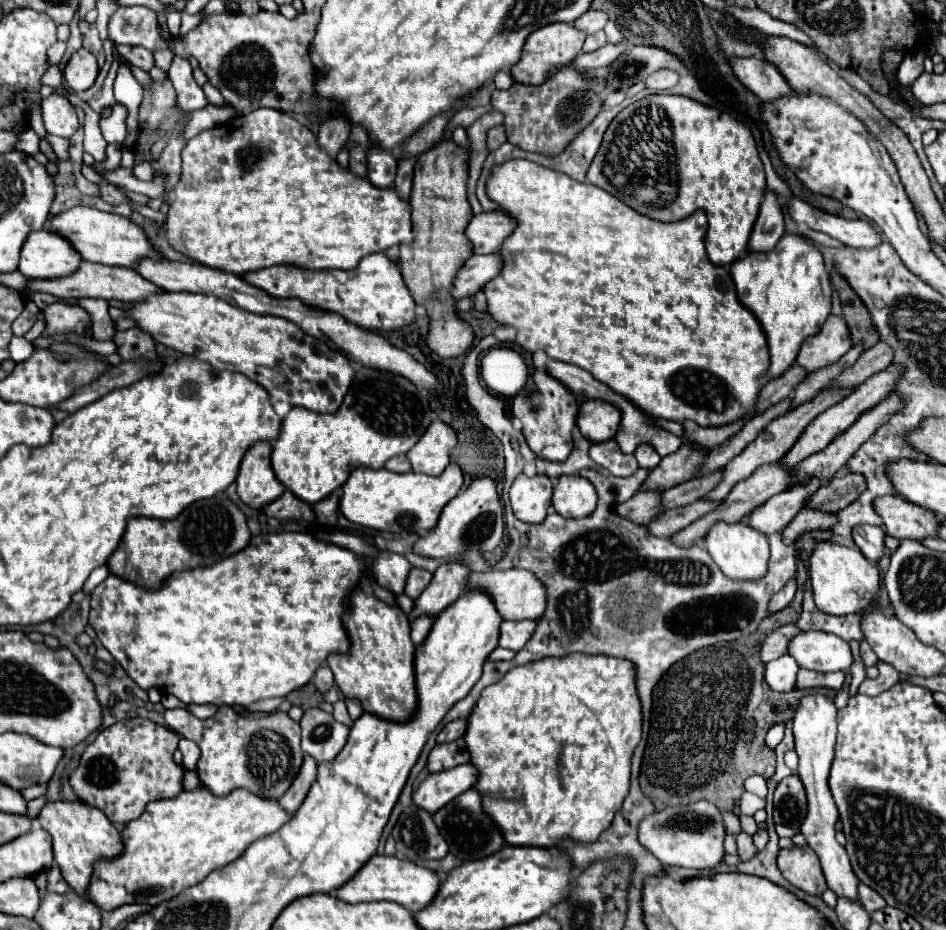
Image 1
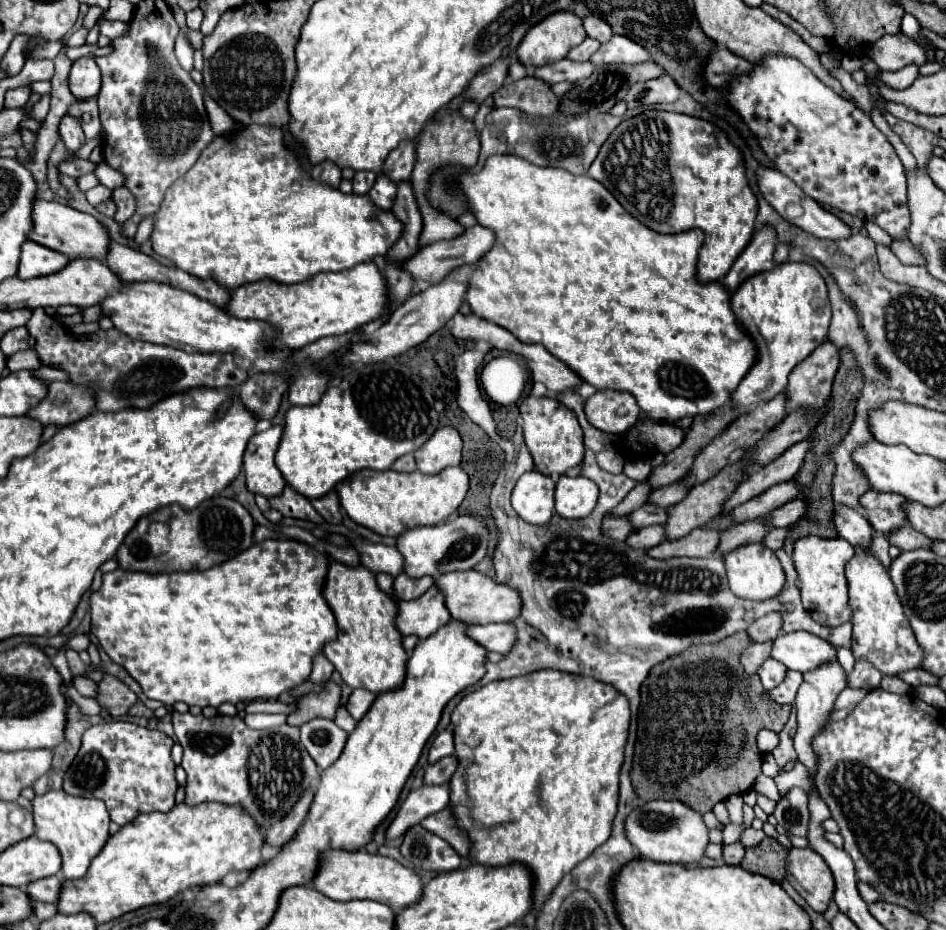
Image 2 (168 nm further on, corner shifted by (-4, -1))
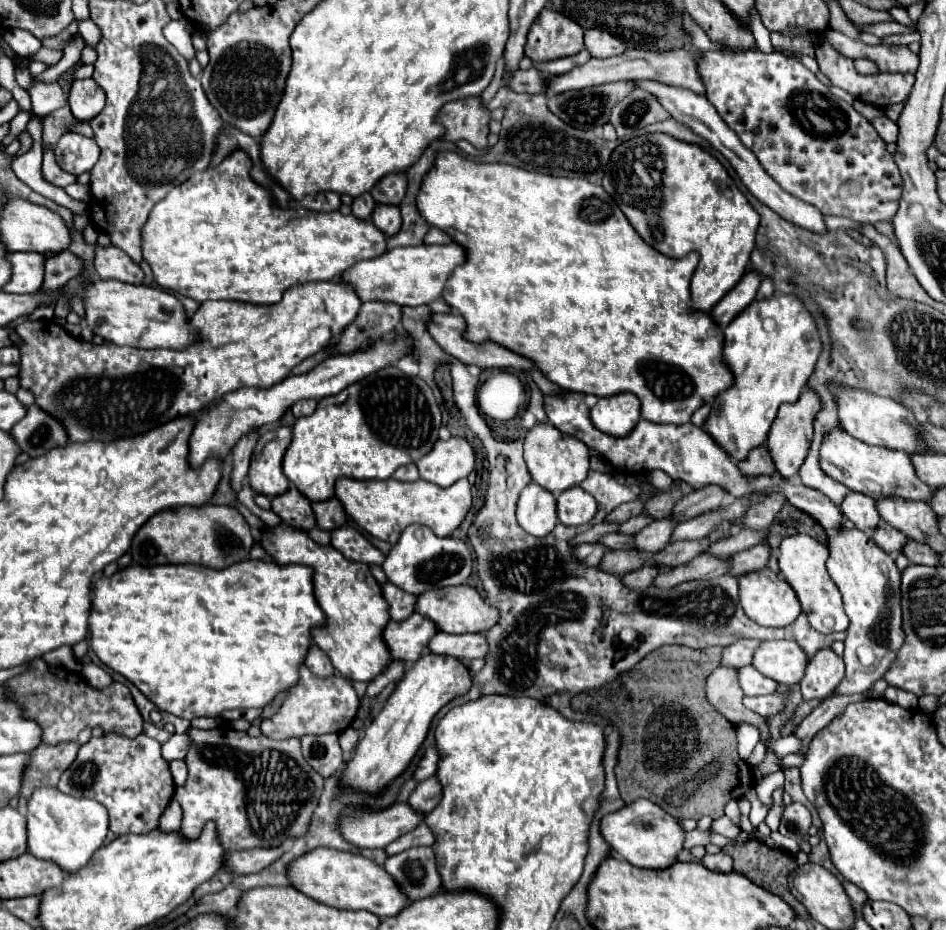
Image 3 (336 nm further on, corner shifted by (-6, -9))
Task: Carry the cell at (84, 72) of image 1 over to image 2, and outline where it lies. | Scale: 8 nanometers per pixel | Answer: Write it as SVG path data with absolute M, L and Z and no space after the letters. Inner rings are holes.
M83 56L73 62L69 74L69 90L77 100L95 98L101 88L101 72L91 56Z

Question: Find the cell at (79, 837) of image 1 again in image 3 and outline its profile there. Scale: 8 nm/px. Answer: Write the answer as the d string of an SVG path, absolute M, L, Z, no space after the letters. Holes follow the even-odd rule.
M39 788L27 806L27 844L29 852L41 860L51 860L63 872L75 874L103 846L109 832L109 814L99 802L75 800L57 788Z

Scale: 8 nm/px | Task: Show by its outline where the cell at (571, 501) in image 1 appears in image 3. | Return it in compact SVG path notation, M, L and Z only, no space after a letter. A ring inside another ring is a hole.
M573 486L569 490L565 490L559 498L557 498L557 514L559 514L559 522L565 526L581 526L591 522L591 518L597 512L597 502L595 498L585 492L579 486Z

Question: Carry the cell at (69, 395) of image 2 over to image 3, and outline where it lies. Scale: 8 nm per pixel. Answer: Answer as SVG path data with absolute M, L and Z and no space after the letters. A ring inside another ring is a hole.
M37 404L27 408L27 416L15 424L15 428L11 428L11 434L21 450L33 458L43 456L55 446L65 446L69 440L63 422L41 410Z

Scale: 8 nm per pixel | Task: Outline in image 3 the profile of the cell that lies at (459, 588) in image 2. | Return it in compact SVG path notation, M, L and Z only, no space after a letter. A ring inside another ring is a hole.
M467 584L423 592L423 596L417 598L417 612L421 612L423 616L429 616L439 630L451 632L451 634L485 632L487 628L493 628L501 618L499 610L493 610L493 606L473 586L467 586Z

